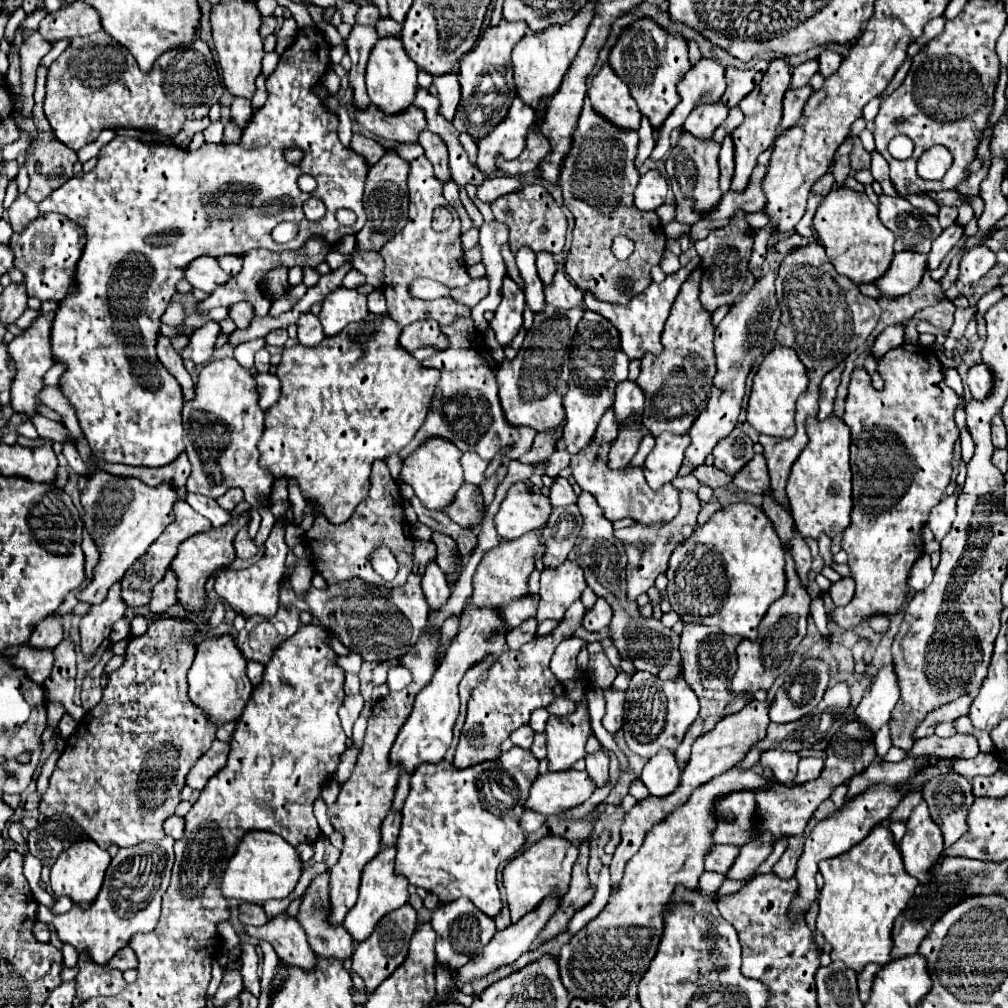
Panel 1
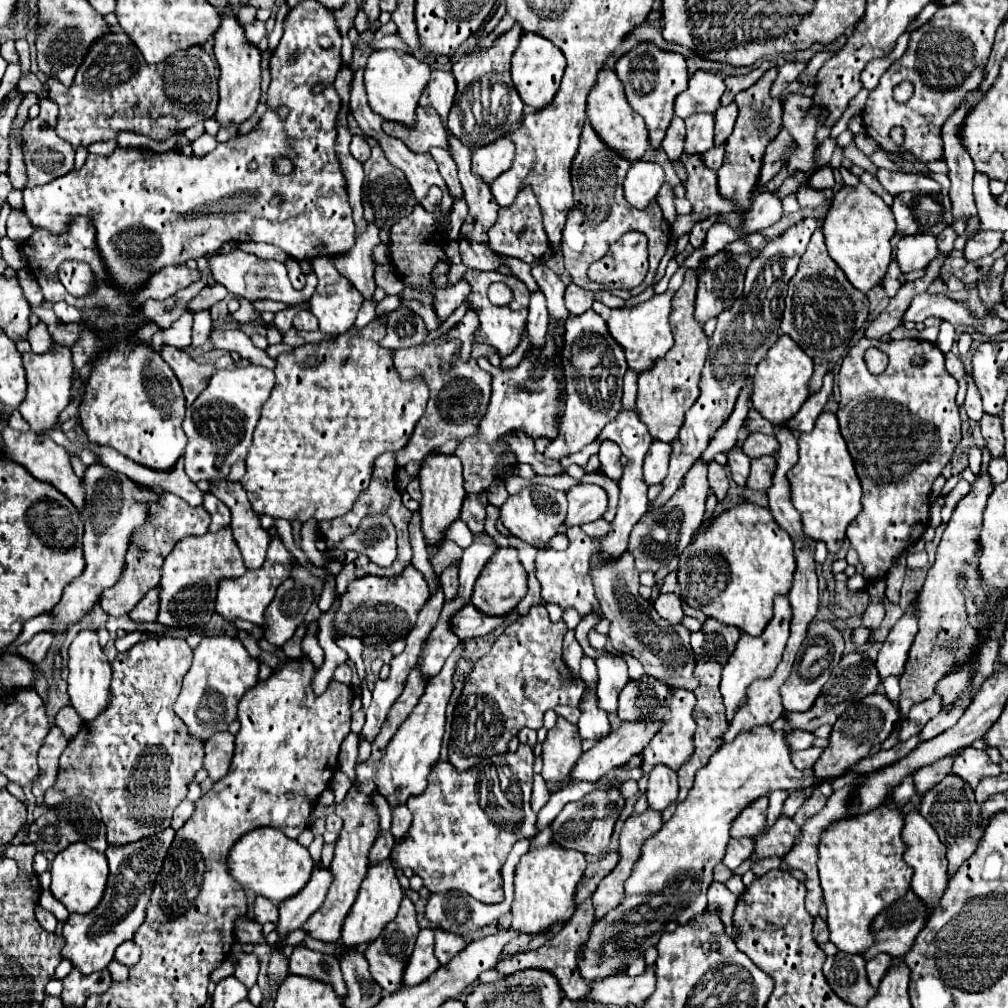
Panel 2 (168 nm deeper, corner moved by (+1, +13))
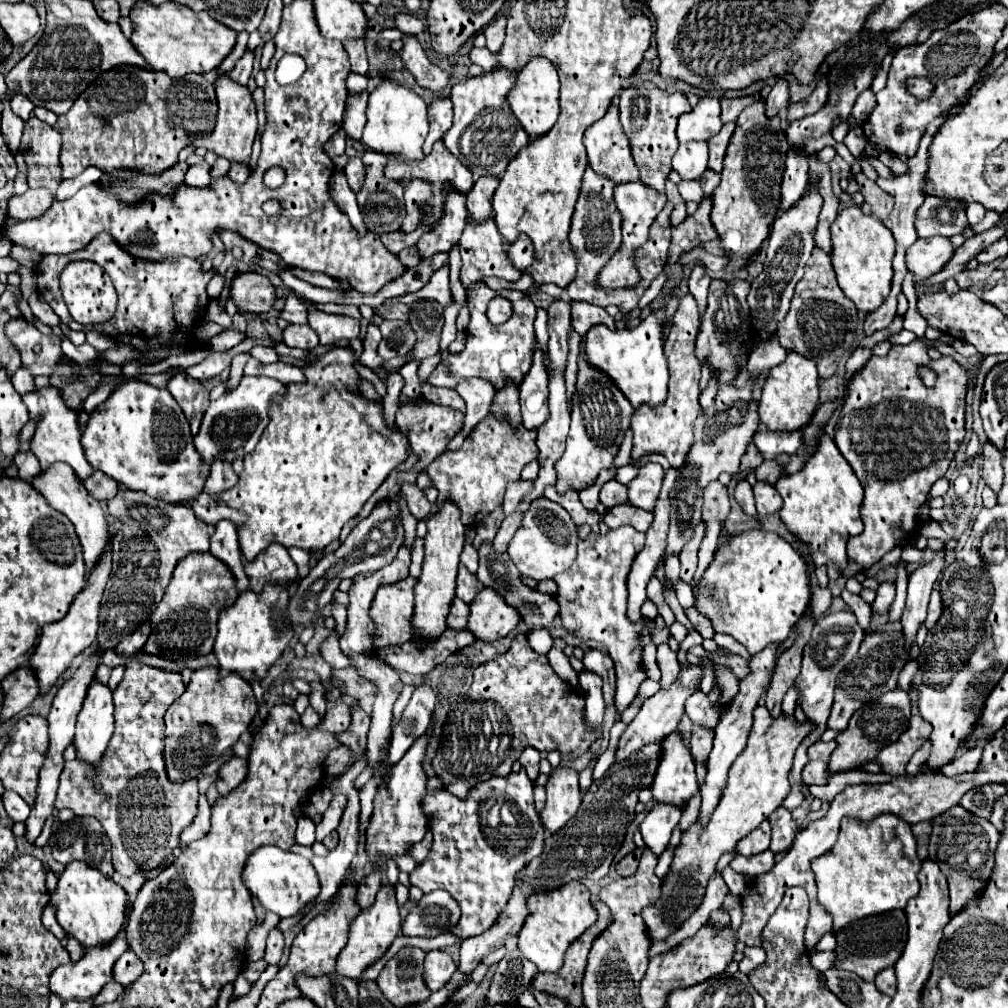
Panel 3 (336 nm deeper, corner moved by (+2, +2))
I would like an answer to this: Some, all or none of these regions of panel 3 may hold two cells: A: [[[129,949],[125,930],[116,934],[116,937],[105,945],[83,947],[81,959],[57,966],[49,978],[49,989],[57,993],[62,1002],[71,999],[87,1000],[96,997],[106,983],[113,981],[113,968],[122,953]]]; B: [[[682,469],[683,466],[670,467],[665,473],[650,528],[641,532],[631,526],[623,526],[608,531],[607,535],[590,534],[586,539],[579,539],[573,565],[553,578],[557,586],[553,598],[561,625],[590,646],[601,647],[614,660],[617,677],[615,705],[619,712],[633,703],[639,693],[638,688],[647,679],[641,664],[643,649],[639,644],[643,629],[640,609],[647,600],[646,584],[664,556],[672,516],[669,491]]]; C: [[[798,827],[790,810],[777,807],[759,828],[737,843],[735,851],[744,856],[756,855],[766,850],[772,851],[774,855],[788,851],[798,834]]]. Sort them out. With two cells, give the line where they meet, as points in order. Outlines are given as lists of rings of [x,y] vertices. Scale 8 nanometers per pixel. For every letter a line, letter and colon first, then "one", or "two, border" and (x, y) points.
A: one
B: two, border (645, 532), (643, 546), (635, 555), (626, 577), (626, 616), (629, 620), (639, 623)
C: two, border (767, 820), (770, 825), (769, 849)

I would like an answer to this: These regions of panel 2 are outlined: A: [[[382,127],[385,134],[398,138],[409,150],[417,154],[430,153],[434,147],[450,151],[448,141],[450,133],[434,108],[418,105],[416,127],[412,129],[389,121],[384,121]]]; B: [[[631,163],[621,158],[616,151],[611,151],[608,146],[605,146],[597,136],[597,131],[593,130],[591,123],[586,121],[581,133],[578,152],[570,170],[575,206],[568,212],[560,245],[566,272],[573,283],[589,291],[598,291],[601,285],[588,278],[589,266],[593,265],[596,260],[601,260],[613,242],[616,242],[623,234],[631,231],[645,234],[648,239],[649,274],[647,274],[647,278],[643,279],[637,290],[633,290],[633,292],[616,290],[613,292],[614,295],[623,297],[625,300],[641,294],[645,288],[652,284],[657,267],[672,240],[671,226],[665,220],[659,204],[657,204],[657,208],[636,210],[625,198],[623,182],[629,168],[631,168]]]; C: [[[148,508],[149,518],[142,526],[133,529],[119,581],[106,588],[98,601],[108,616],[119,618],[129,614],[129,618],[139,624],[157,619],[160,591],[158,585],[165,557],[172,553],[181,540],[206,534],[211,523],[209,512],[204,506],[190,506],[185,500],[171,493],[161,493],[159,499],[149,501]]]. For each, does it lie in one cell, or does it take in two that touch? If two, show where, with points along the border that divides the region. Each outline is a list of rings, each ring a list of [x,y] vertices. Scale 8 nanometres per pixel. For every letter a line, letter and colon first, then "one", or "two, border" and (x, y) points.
A: one
B: one
C: two, border (157, 587), (153, 587), (129, 613)

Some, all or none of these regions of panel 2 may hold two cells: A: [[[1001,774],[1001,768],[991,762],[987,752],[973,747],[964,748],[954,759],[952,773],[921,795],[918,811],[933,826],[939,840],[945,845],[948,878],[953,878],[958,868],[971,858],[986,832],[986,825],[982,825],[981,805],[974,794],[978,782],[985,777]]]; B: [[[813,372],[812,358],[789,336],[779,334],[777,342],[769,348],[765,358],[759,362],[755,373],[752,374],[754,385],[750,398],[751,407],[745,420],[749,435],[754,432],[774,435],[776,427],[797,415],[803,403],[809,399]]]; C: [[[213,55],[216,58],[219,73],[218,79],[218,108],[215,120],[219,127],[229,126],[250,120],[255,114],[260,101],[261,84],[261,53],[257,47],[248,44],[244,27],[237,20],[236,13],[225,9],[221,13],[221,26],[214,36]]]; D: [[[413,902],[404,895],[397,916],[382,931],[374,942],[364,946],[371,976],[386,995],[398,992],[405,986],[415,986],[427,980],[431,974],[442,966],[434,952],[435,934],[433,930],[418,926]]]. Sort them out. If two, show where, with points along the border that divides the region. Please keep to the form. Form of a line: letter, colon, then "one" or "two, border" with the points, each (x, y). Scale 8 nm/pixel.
A: two, border (951, 773), (955, 773), (966, 781), (973, 791)
B: two, border (751, 407), (764, 417), (776, 426)
C: one
D: two, border (420, 930), (401, 974), (402, 986)

